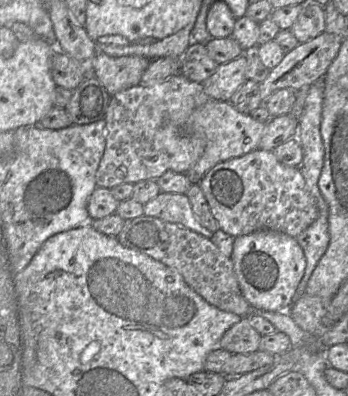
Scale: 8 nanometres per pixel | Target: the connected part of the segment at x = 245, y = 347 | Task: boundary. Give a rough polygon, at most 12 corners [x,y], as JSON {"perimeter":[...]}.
{"perimeter":[[248,317],[224,333],[231,354],[259,350],[261,338]]}

